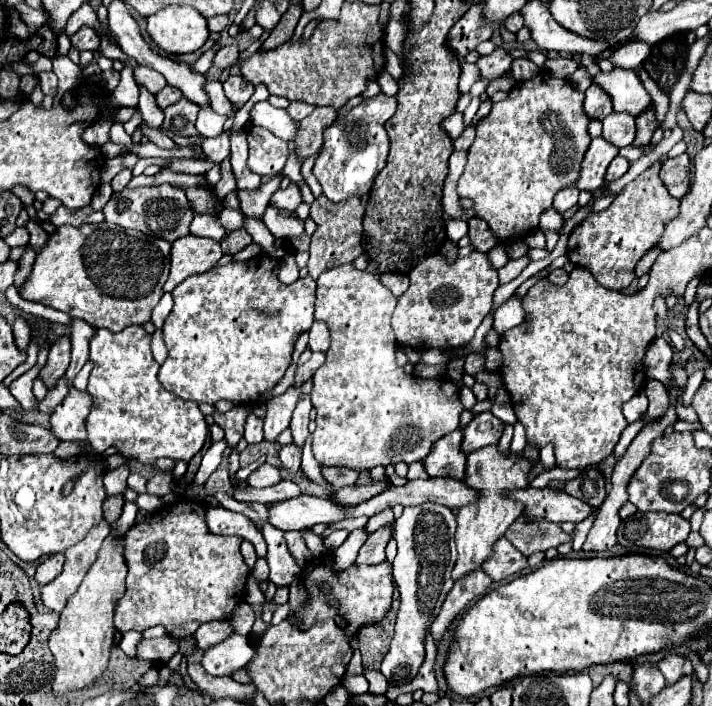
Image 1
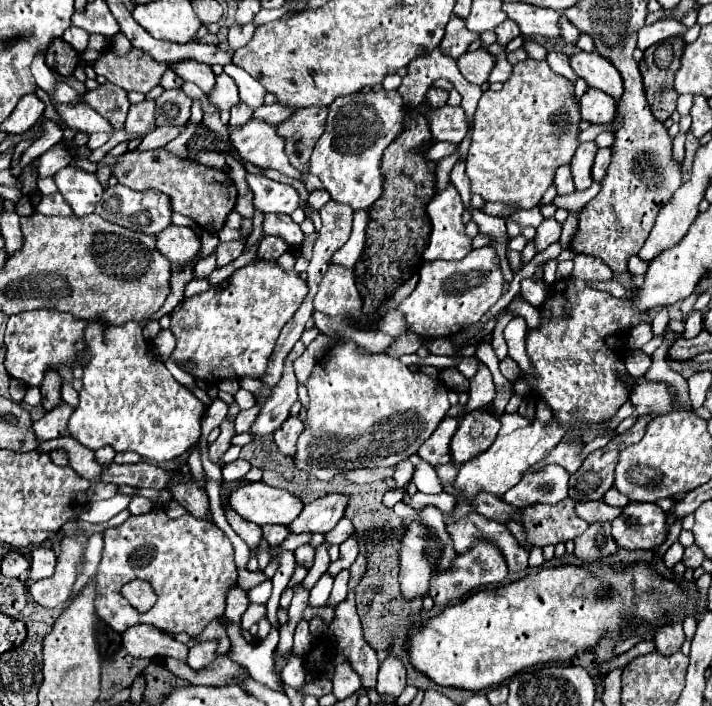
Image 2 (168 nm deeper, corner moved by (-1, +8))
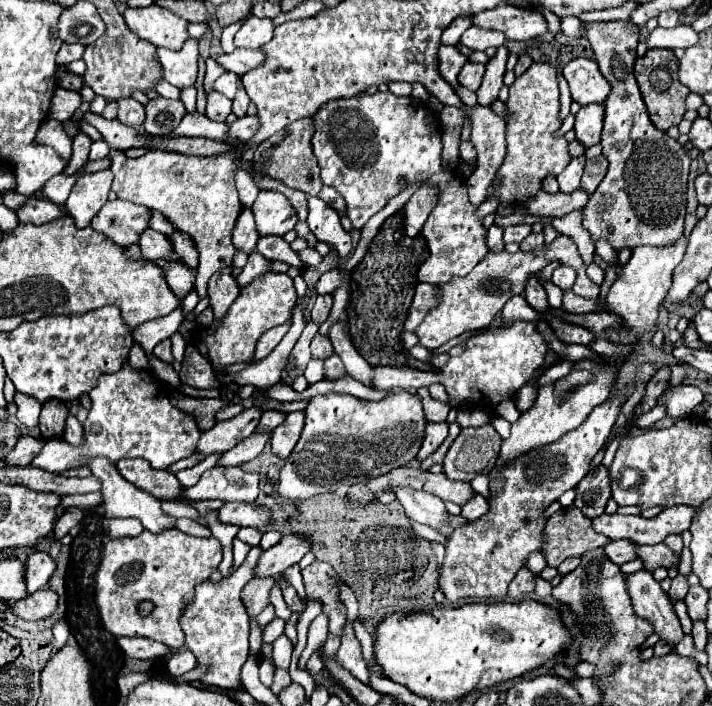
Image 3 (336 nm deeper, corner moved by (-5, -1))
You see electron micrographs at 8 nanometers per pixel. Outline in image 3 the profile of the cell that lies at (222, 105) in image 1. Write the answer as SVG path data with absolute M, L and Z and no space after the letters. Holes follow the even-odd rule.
M189 37L183 43L183 49L179 51L169 51L159 47L155 53L155 61L159 61L163 69L163 79L179 89L195 85L197 57L199 57L199 47L197 47L197 39L193 37Z

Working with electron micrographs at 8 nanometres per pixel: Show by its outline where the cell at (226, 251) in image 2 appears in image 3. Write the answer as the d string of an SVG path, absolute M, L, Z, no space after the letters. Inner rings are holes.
M225 267L225 271L219 271L209 279L209 307L213 309L213 323L221 323L225 317L225 311L231 307L233 299L239 295L239 287L235 279L231 277L231 269Z

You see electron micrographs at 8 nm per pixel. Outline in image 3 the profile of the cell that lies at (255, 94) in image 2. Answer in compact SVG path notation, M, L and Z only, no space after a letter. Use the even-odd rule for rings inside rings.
M225 73L221 75L215 83L213 83L213 89L223 93L227 99L233 99L235 91L237 91L237 75L235 73Z

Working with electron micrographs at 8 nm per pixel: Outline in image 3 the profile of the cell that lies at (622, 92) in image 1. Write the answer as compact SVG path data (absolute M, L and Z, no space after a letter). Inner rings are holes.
M577 57L569 61L563 67L563 77L569 83L571 99L579 105L603 103L605 95L609 95L609 83L593 59Z

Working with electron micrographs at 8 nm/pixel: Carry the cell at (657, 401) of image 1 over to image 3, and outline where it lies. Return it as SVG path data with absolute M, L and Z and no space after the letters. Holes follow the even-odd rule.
M599 465L595 471L585 475L581 483L575 487L577 497L575 497L575 507L583 511L589 519L595 519L603 515L605 503L611 497L611 483L609 483L609 471Z

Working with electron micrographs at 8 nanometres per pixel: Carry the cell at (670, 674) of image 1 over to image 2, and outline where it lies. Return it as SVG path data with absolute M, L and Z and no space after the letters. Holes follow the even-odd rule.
M673 622L673 624L657 628L655 646L657 646L659 654L671 656L671 654L681 650L683 642L685 642L685 634L683 634L683 628L681 628L681 622Z

